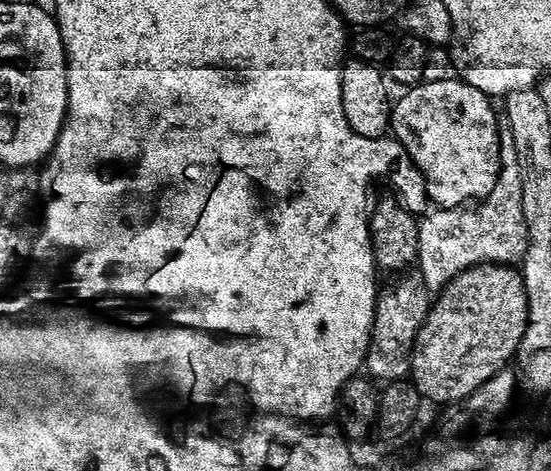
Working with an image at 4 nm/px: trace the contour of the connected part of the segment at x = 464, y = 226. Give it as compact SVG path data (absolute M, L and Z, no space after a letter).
M511 142L501 144L500 161L502 165L498 169L496 185L492 185L485 199L473 205L434 209L431 215L417 220L419 251L416 270L424 277L427 287L441 289L464 269L481 263L514 265L524 257L528 227L521 197L521 171Z

